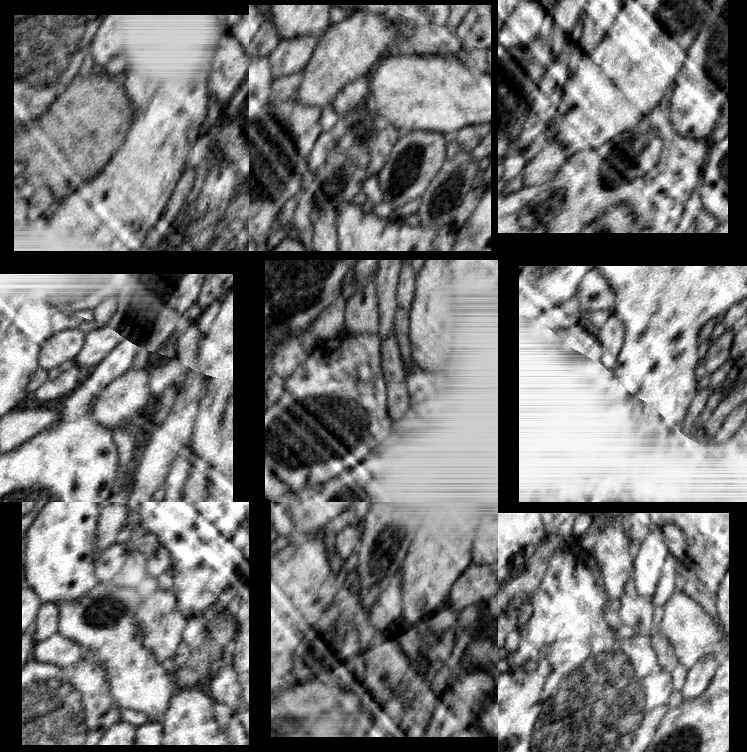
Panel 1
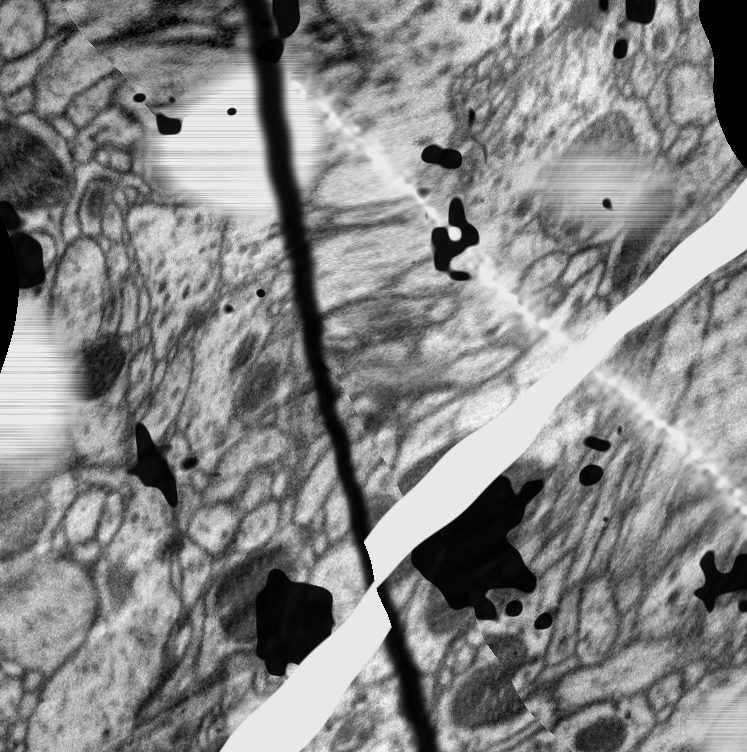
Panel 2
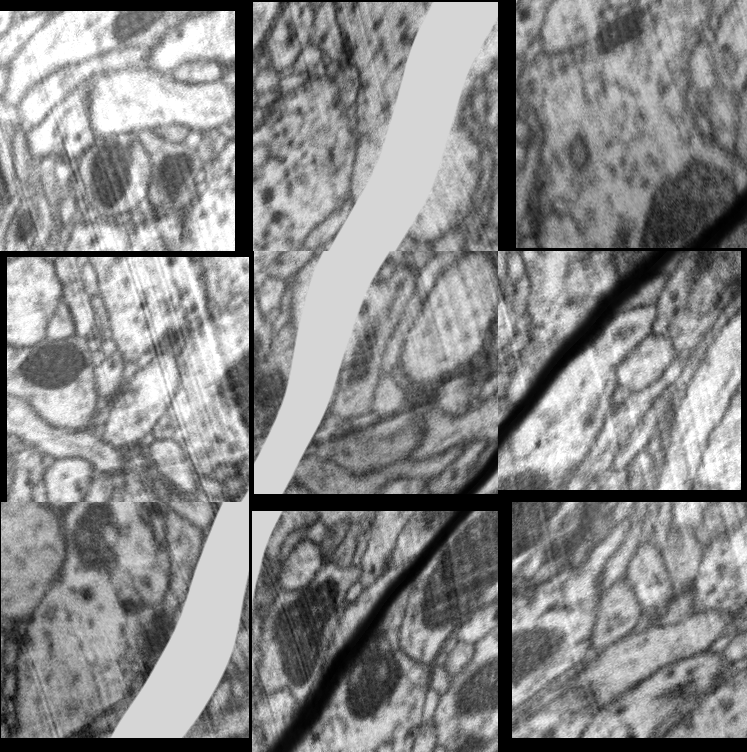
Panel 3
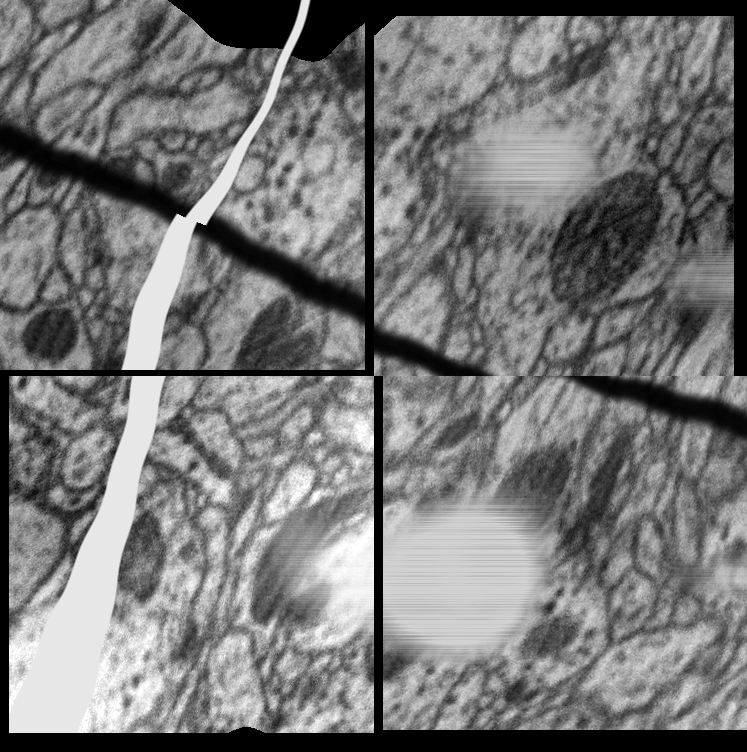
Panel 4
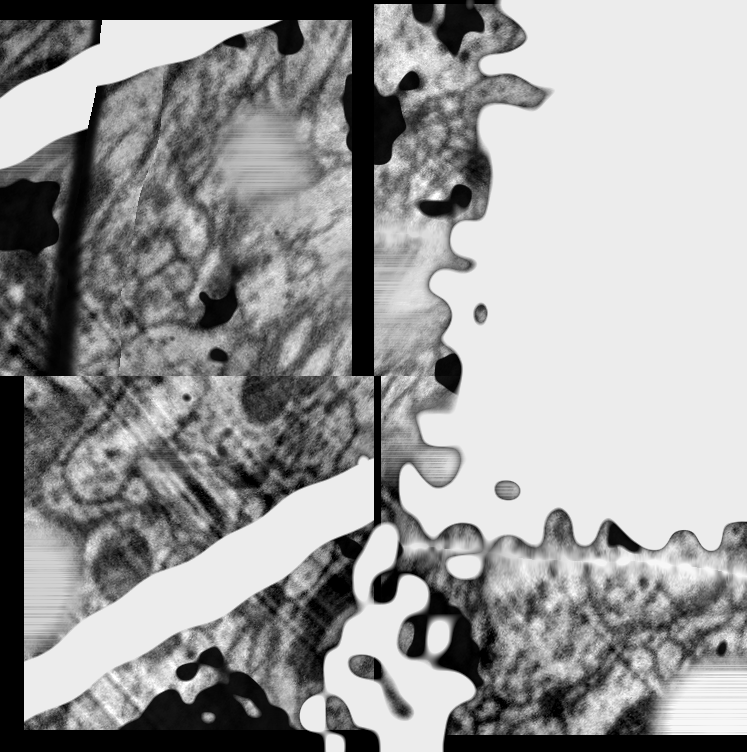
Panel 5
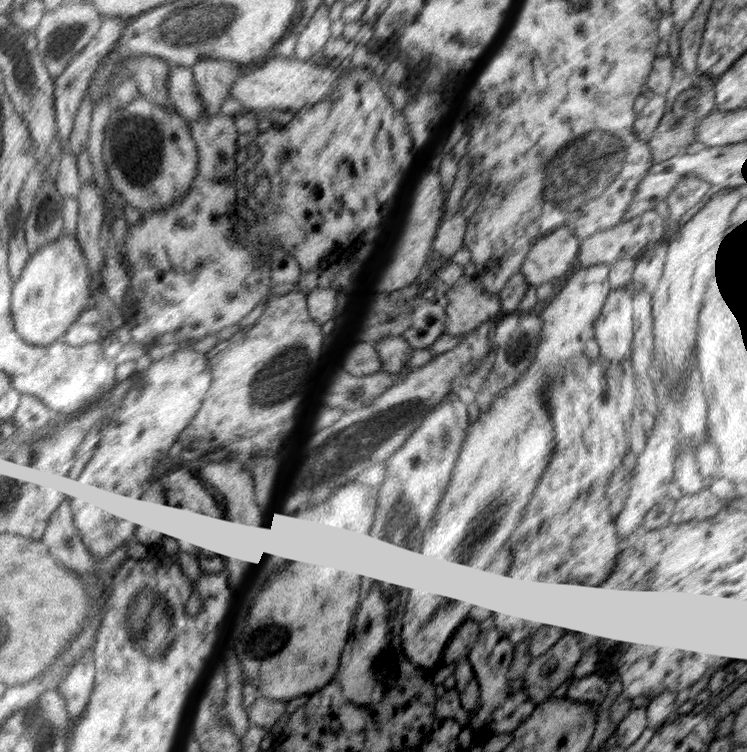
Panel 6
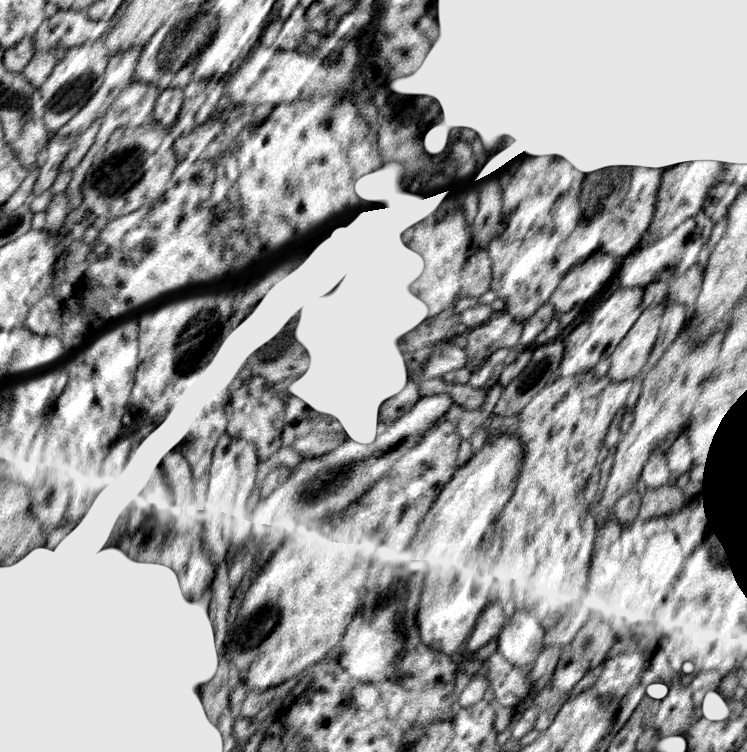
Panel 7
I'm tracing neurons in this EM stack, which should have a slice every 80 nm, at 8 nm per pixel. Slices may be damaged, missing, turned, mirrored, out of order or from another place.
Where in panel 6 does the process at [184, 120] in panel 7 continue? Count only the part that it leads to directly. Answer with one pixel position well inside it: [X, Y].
[212, 80]

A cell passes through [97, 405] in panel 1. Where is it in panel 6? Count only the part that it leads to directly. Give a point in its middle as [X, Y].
[614, 336]

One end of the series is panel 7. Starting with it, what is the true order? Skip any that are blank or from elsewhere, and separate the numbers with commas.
7, 6, 5, 4, 3, 2, 1

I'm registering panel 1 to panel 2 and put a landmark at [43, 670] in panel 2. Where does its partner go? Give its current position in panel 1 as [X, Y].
[53, 192]

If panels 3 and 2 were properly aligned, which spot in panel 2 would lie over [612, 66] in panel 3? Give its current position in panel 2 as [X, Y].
[567, 52]

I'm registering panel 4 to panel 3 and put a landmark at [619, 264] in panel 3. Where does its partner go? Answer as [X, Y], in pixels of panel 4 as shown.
[555, 264]

